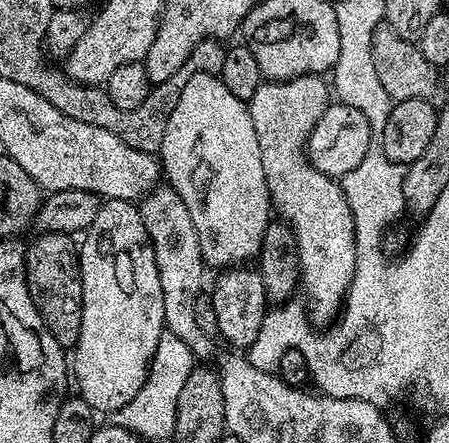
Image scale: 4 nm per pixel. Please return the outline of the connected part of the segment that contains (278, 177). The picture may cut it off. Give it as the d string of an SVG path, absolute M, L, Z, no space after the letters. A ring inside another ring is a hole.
M322 75L298 76L292 80L267 80L253 94L249 101L253 130L257 130L257 142L261 146L261 166L265 166L265 182L271 191L271 202L278 219L287 224L295 235L301 292L307 295L305 307L308 317L319 326L335 323L343 311L343 301L353 282L355 273L355 223L349 210L349 202L343 193L343 185L338 179L321 174L307 160L307 139L317 126L317 118L325 114L327 105L332 103L333 92Z

